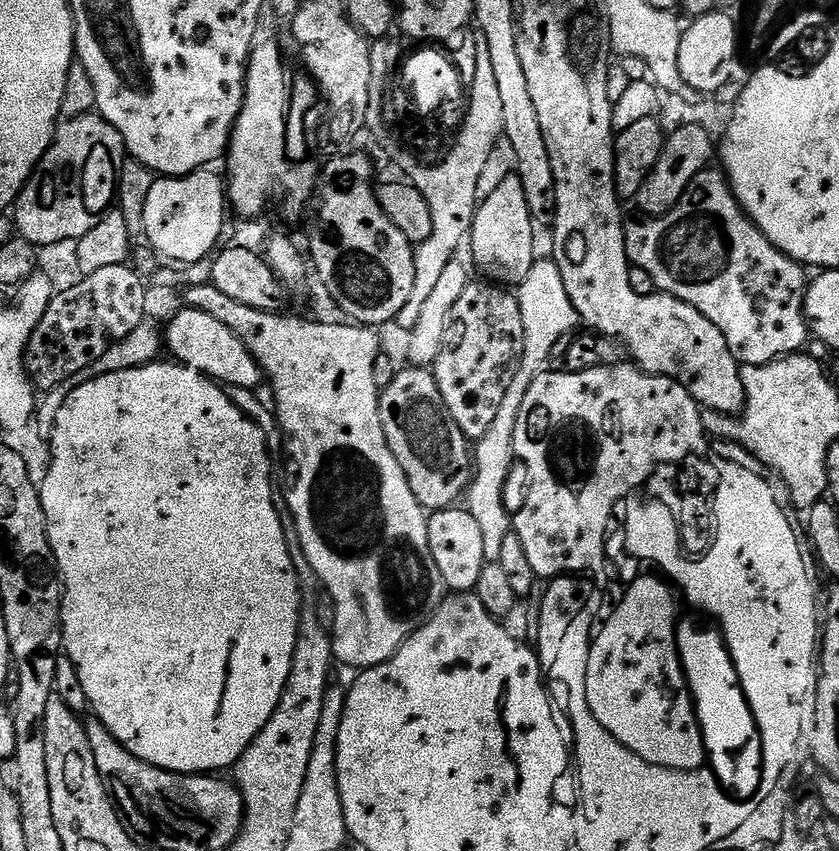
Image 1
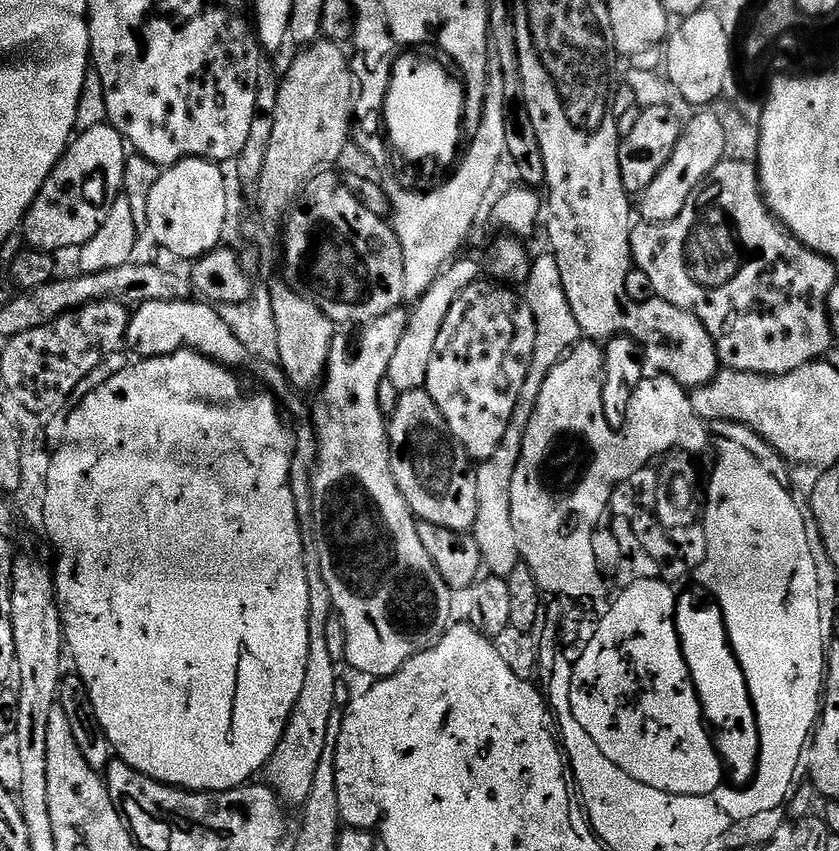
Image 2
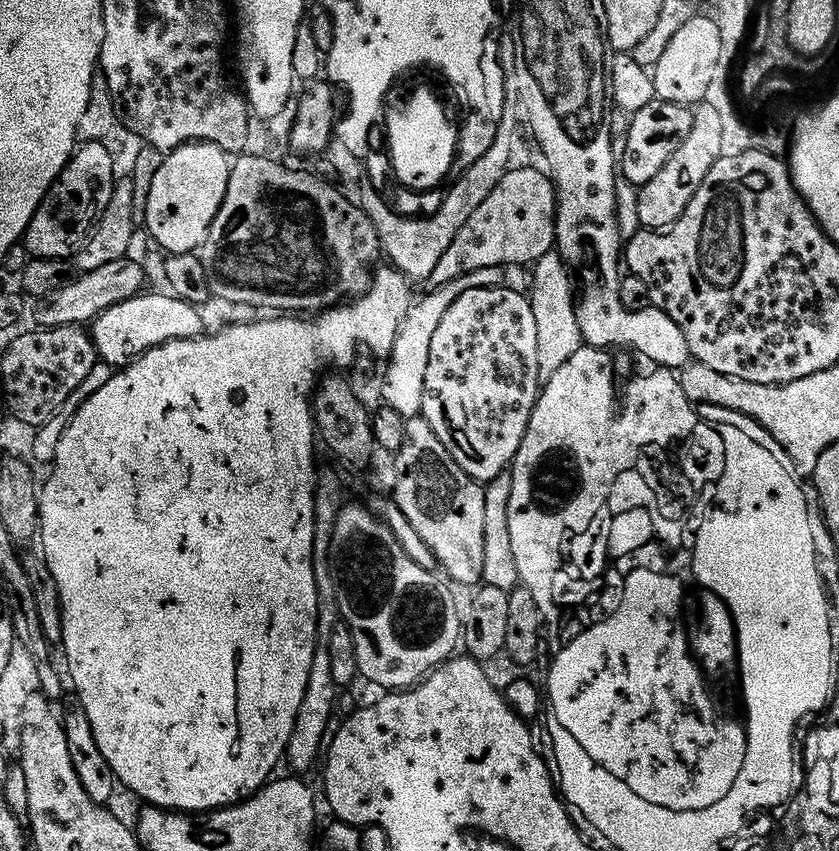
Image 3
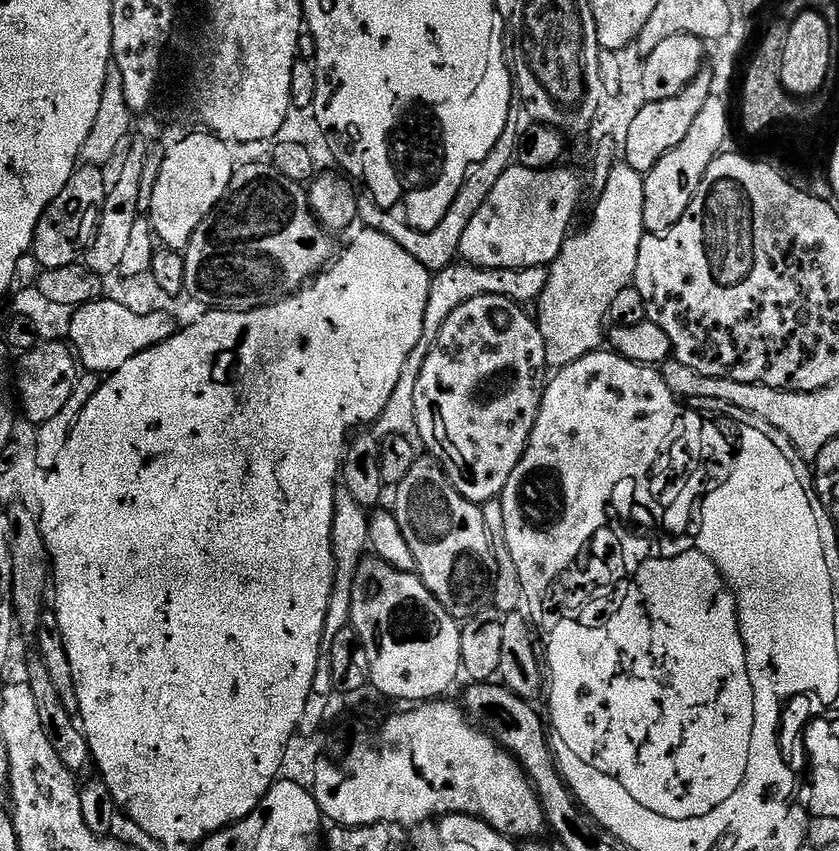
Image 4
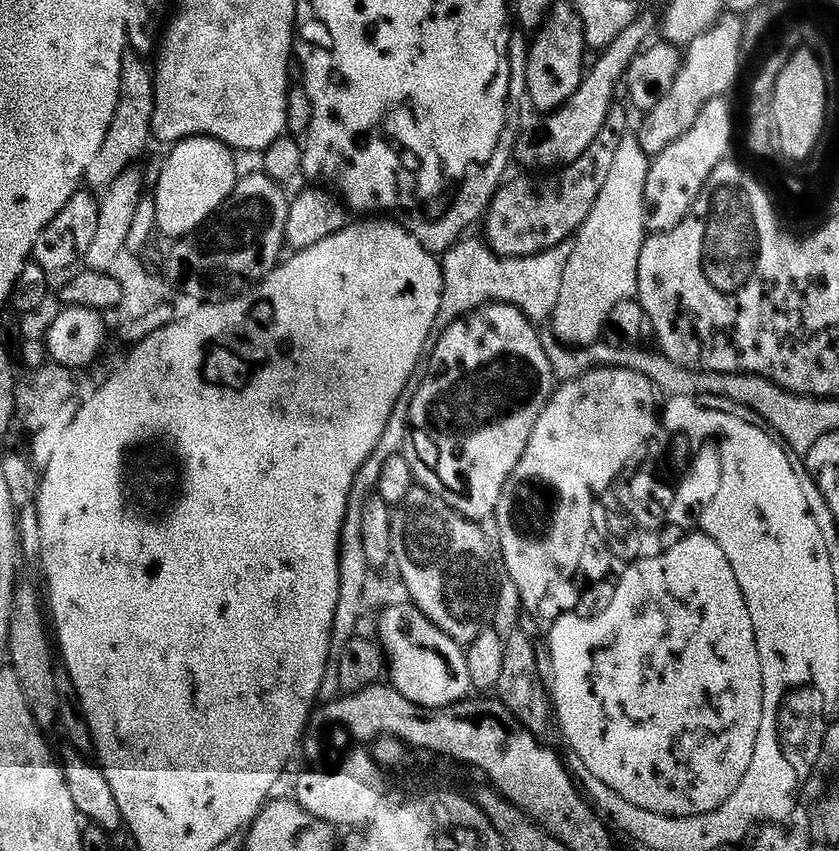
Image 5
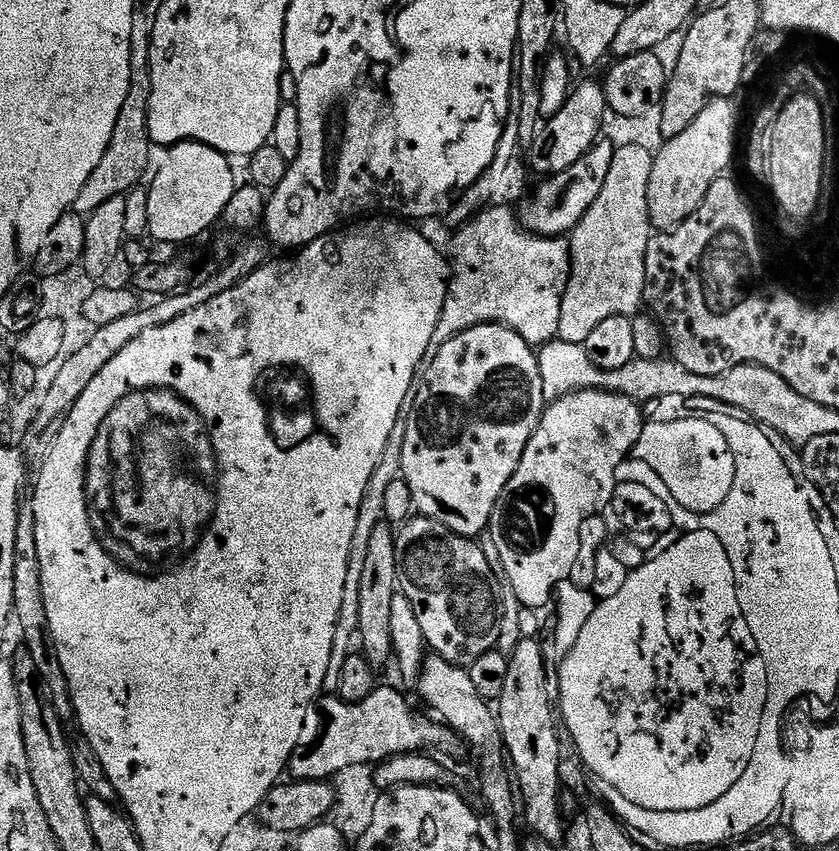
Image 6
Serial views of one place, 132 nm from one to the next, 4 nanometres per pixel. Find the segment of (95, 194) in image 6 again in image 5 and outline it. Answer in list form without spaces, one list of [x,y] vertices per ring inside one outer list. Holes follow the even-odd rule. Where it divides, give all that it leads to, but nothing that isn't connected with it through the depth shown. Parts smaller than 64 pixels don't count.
[[[125,67],[120,81],[120,101],[116,107],[114,118],[110,122],[110,130],[106,134],[106,142],[102,142],[102,150],[94,154],[94,162],[86,166],[83,183],[92,190],[103,190],[114,182],[124,171],[136,164],[135,160],[144,152],[150,141],[152,130],[152,105],[154,103],[154,84],[150,72],[144,68]]]

